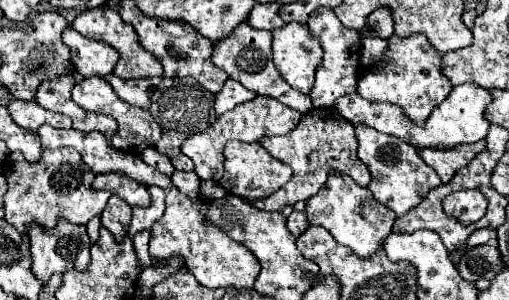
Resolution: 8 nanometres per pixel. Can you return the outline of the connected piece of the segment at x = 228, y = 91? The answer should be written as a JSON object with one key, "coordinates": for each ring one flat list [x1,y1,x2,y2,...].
{"coordinates":[[227,79,223,89,215,95,215,105,213,107,215,107,217,115,221,115,221,113,227,113,241,103,247,103,253,97,255,97,253,91,245,89,241,83,235,83,233,79]]}

